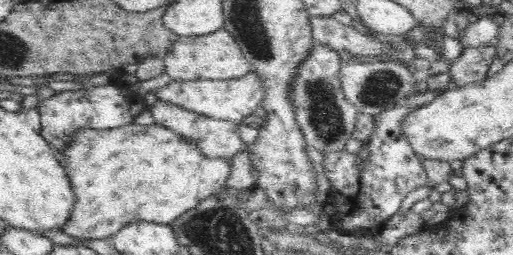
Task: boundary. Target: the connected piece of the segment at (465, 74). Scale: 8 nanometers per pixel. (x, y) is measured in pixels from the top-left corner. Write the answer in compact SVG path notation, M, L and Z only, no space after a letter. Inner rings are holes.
M465 48L463 56L451 62L449 73L455 88L485 82L495 55L495 48Z

